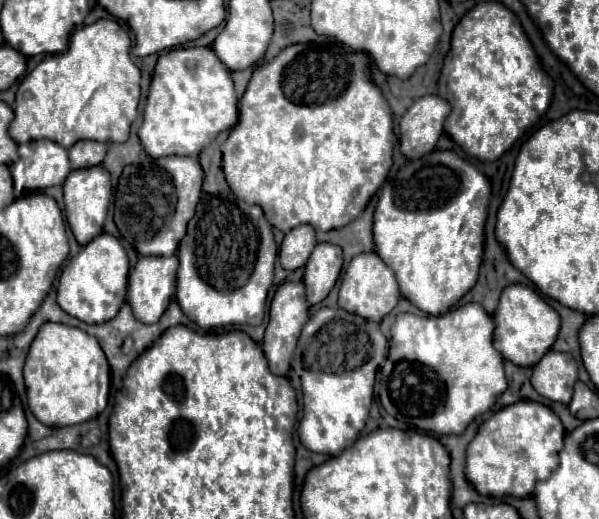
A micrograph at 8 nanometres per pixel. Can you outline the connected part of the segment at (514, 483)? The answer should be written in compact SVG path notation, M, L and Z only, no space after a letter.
M518 401L514 405L508 405L494 413L490 419L486 419L476 437L468 445L468 457L466 457L466 479L474 485L474 489L480 495L488 497L530 497L534 491L536 481L544 481L552 475L552 471L558 467L558 453L562 449L564 441L564 425L562 421L544 405L532 403L532 401Z

